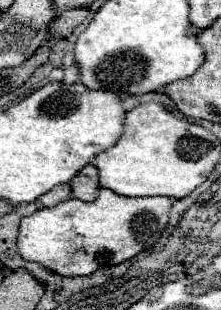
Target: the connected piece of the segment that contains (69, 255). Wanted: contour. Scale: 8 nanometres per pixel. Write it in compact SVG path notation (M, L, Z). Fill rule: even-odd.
M101 189L93 203L67 199L25 217L19 227L17 249L23 259L41 263L63 277L91 275L97 267L119 265L141 253L149 243L139 243L139 233L163 233L171 205L169 197L125 197L111 189Z

